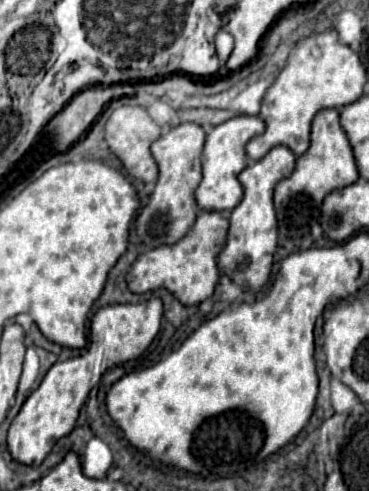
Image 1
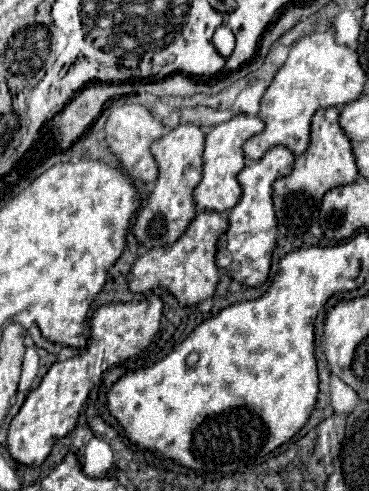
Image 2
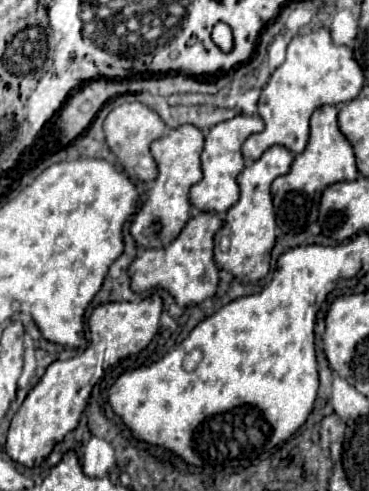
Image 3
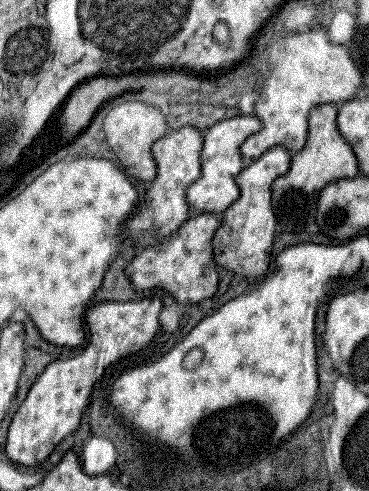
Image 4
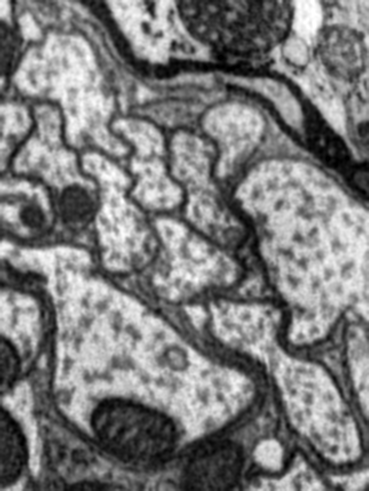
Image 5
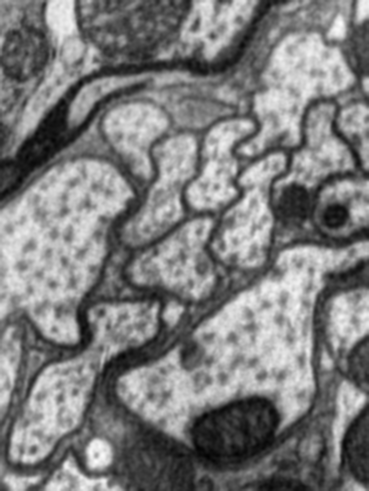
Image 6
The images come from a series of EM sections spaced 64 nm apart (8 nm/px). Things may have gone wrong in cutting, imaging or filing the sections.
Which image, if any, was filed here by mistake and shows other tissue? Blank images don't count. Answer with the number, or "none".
none

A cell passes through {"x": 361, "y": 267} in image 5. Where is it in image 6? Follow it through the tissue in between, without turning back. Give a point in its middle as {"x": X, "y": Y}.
{"x": 38, "y": 257}

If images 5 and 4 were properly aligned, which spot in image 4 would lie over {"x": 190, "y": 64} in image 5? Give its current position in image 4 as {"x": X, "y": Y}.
{"x": 178, "y": 64}

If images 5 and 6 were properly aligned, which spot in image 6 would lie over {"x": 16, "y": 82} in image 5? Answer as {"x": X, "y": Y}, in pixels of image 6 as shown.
{"x": 352, "y": 82}

